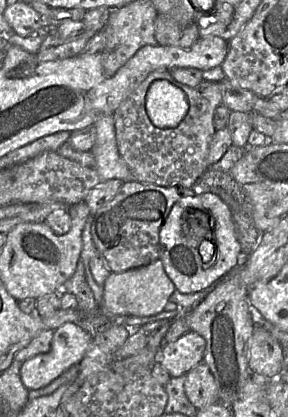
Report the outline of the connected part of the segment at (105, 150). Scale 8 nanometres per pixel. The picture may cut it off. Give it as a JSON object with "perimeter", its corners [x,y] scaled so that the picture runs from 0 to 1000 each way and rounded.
{"perimeter":[[[368,276],[326,297],[333,338],[316,355],[337,415],[354,434],[417,429],[427,436],[472,434],[451,405],[417,374],[392,276]]]}

